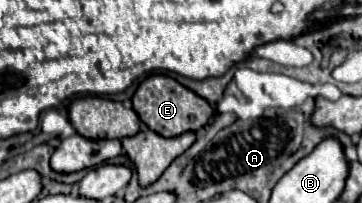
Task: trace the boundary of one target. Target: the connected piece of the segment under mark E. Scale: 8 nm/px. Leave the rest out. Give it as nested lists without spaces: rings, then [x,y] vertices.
[[[152,74],[148,76],[136,90],[134,98],[132,98],[134,110],[140,116],[140,120],[154,132],[158,132],[164,138],[174,138],[180,136],[184,132],[198,132],[202,130],[210,116],[212,116],[212,106],[196,96],[192,90],[184,88],[180,82],[176,82],[170,76],[164,74]]]

